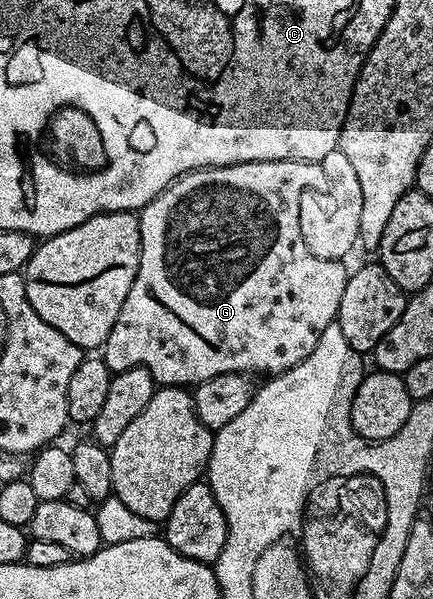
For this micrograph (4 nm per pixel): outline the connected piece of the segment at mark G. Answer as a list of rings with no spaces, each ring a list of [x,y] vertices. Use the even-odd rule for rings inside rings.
[[[294,159],[258,161],[257,163],[235,163],[234,165],[226,165],[225,167],[199,167],[197,171],[188,171],[185,175],[179,175],[162,193],[158,193],[158,197],[150,200],[138,215],[140,221],[140,264],[138,265],[138,273],[134,277],[134,285],[130,285],[130,293],[126,293],[126,301],[122,301],[122,309],[118,313],[118,321],[114,321],[114,329],[110,329],[110,337],[106,337],[106,341],[104,342],[102,348],[104,364],[113,373],[125,371],[131,367],[145,367],[156,379],[157,384],[166,387],[178,387],[181,385],[201,383],[210,377],[218,377],[218,373],[238,373],[239,371],[253,373],[252,371],[257,371],[258,374],[264,375],[260,377],[271,377],[273,375],[280,375],[294,365],[306,361],[306,357],[310,357],[310,353],[314,353],[314,345],[318,345],[318,337],[322,337],[324,330],[331,323],[336,322],[338,305],[342,305],[342,289],[346,289],[346,281],[350,274],[349,268],[344,268],[343,266],[345,264],[341,260],[322,260],[319,257],[314,257],[313,253],[310,253],[307,249],[306,242],[302,239],[302,233],[299,231],[299,205],[305,202],[306,199],[304,190],[308,187],[308,171],[310,171],[309,164]]]

